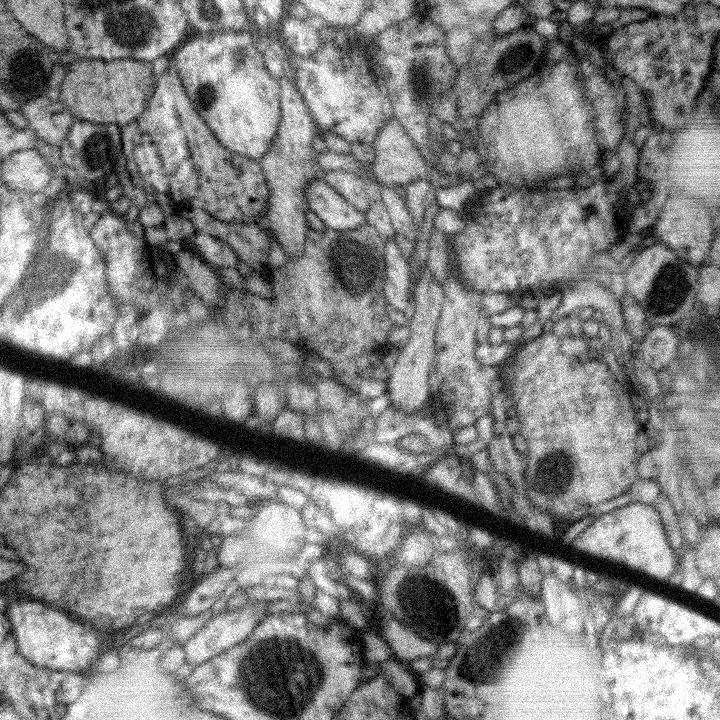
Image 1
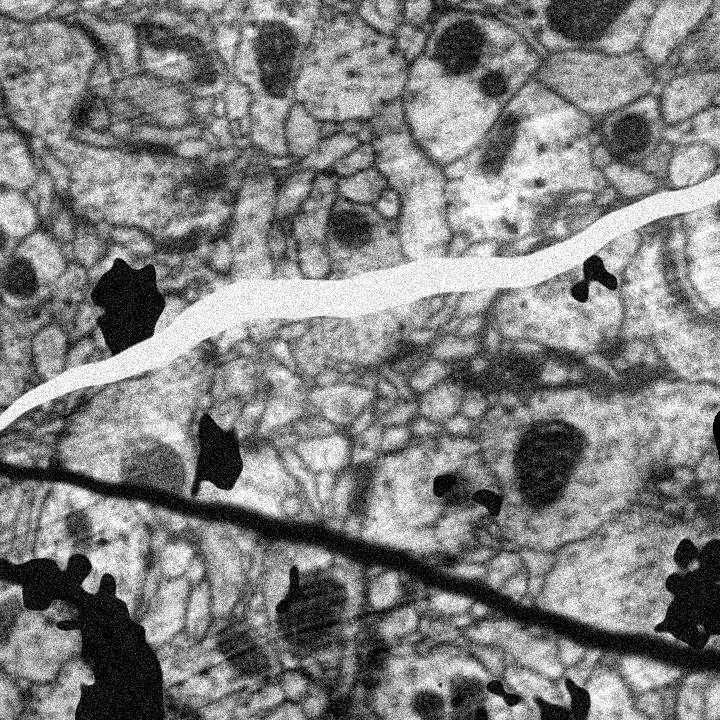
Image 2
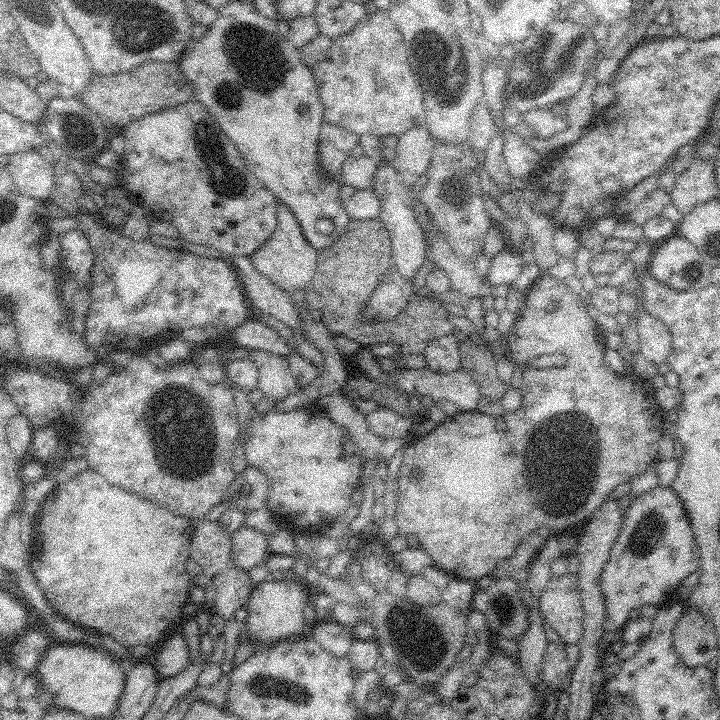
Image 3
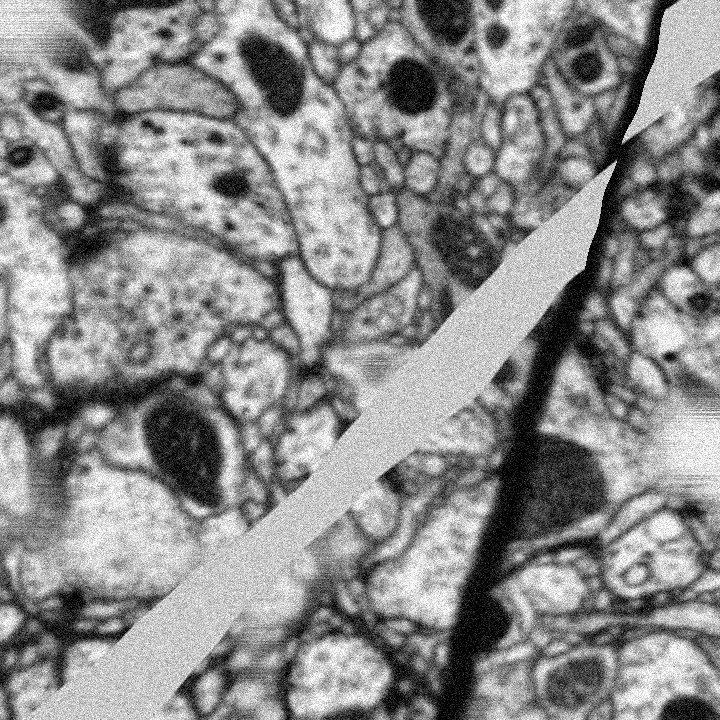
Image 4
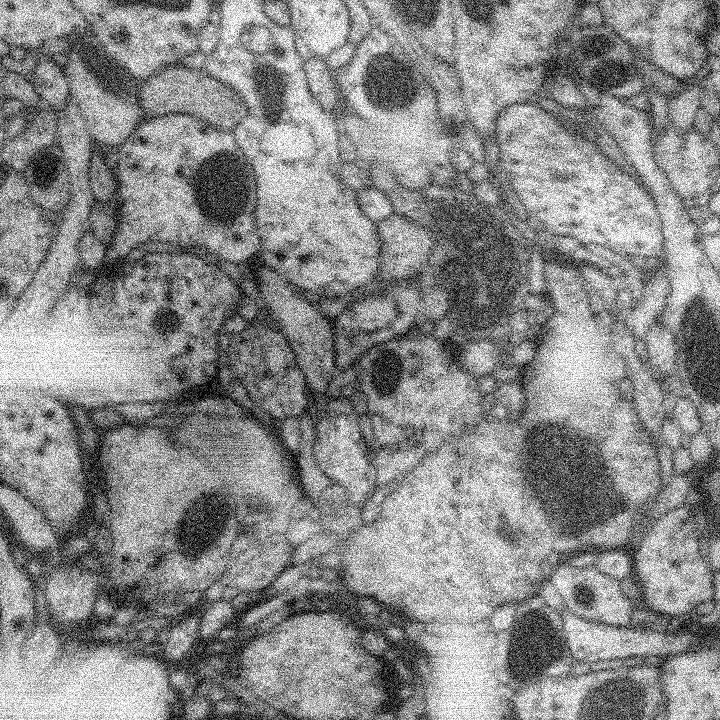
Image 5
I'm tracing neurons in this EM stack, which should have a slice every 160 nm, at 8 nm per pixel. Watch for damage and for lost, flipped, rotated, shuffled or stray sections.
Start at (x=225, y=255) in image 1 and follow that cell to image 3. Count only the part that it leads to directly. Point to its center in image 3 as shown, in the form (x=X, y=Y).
(x=264, y=296)

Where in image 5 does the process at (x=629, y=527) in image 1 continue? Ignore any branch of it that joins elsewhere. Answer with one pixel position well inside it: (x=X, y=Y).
(x=674, y=578)

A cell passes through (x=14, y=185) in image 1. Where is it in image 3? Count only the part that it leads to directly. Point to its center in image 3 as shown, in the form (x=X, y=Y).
(x=34, y=176)

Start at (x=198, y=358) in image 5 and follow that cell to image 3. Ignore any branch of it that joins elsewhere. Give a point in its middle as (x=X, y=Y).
(x=141, y=293)

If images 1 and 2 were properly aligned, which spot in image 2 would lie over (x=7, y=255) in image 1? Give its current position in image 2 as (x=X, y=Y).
(x=712, y=261)

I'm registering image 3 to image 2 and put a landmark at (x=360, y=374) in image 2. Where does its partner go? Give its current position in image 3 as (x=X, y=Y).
(x=358, y=347)

